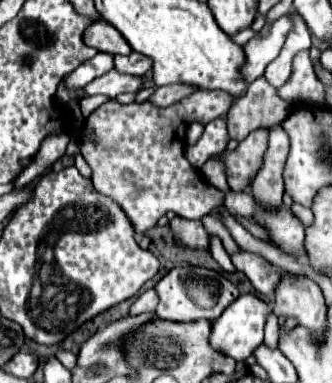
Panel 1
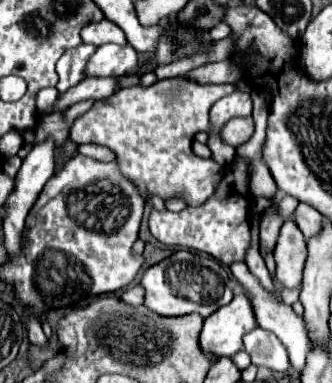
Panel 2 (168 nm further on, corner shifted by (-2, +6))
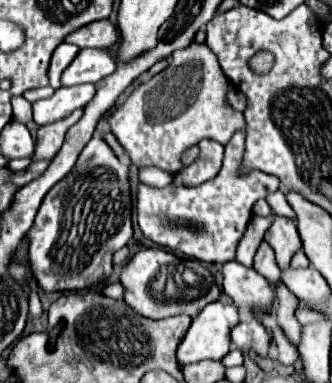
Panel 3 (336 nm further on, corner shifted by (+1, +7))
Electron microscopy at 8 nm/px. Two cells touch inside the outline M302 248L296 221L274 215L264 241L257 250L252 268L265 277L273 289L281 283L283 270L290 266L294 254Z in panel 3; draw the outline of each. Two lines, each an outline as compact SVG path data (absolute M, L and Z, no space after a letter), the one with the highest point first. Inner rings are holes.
M274 215L273 223L265 232L264 242L273 248L281 270L290 266L291 258L302 248L296 221L280 215Z
M261 242L257 250L252 268L265 277L273 289L281 283L281 275L283 270L277 265L276 257L273 248L267 242Z

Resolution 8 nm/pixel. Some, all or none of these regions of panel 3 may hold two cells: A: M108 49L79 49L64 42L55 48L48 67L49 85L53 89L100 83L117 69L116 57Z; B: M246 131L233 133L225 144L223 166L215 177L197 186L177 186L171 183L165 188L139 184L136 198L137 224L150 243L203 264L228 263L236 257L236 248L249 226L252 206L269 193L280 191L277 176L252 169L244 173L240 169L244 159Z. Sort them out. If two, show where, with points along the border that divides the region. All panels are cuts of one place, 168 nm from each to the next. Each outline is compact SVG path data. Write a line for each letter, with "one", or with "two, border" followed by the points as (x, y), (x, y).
A: two, border (80, 49), (60, 74), (59, 81), (62, 86)
B: one

